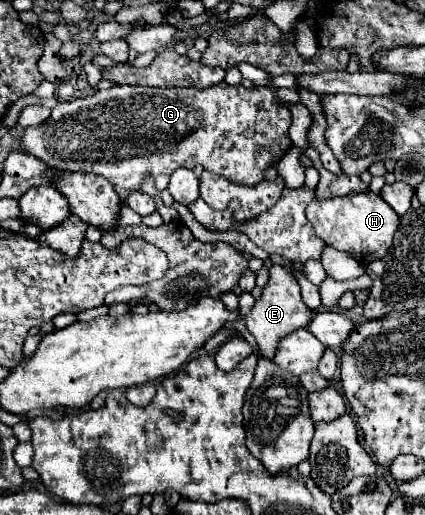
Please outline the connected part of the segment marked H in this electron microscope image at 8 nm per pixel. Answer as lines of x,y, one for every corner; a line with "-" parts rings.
370,191
334,197
328,201
314,199
306,207
306,217
322,241
328,241
328,245
332,245
334,249
352,255
364,267
370,265
370,261
376,261
384,257
384,253
388,253
396,227
400,227
400,215
380,195
374,195

